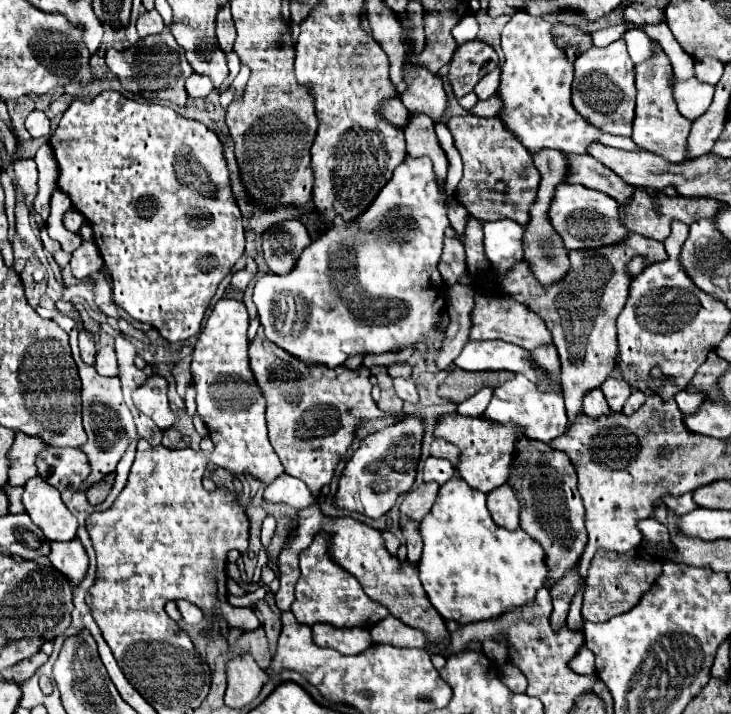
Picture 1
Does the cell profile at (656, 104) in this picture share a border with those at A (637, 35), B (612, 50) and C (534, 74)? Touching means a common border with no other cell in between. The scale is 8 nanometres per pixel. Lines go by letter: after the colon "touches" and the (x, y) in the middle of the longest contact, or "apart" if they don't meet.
A: touches (647, 59)
B: touches (635, 104)
C: touches (635, 143)

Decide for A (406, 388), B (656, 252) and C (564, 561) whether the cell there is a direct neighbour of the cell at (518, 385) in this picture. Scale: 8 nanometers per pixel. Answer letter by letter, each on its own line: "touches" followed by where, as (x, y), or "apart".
A: apart
B: touches (564, 410)
C: touches (537, 440)

